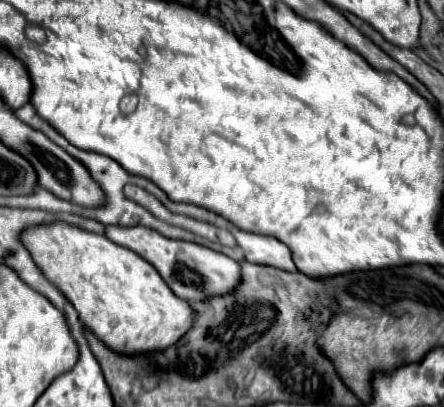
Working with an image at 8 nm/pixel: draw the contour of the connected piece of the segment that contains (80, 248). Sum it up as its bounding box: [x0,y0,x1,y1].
[21,221,191,353]

